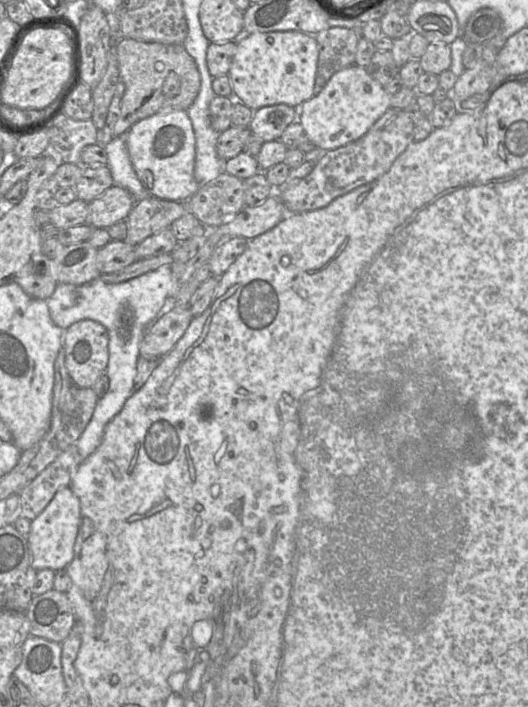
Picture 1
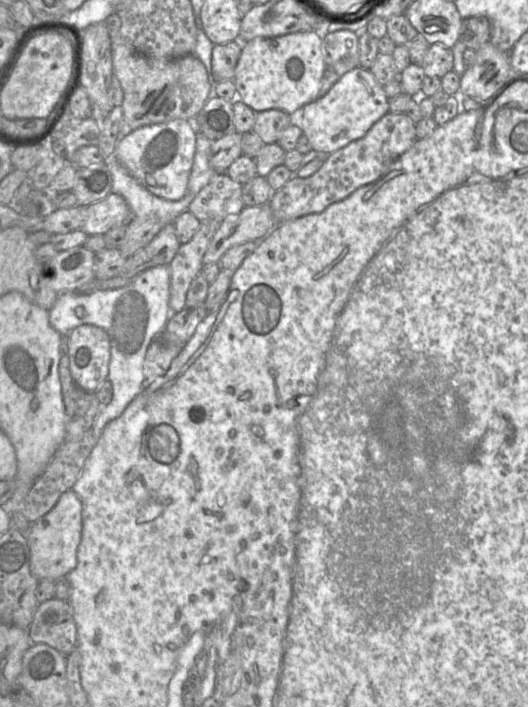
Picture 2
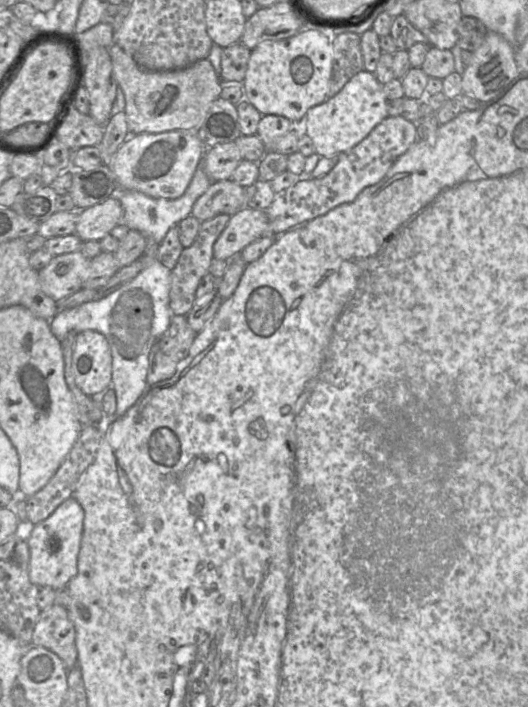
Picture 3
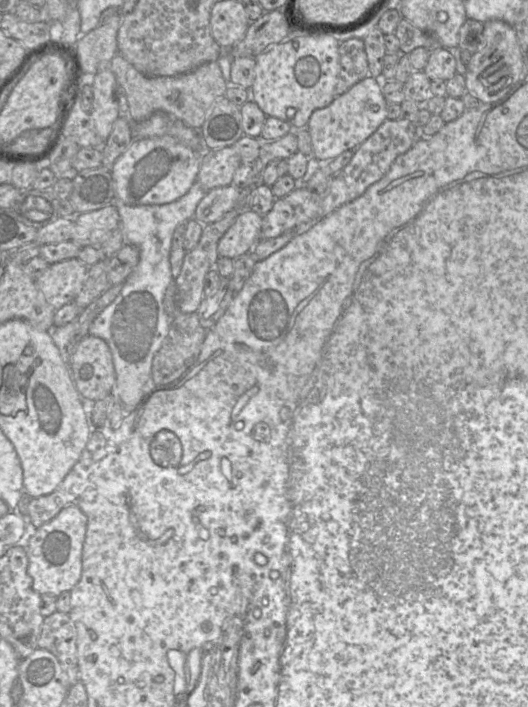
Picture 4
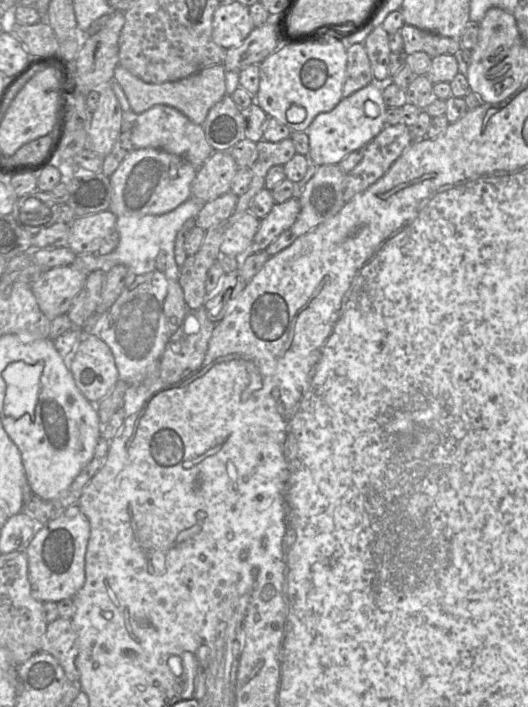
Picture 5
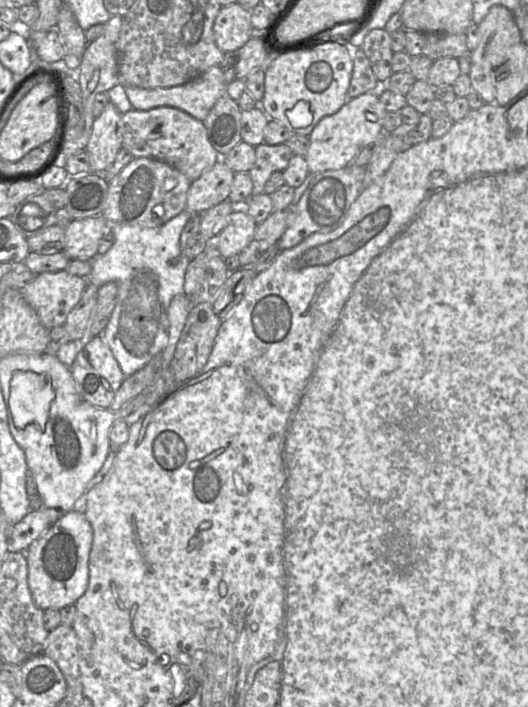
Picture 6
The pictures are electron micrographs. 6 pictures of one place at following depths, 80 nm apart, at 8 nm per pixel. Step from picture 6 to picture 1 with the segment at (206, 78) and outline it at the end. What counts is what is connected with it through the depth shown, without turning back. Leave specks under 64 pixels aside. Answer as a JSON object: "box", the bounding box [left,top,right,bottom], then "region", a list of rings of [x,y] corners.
{"box":[113,38,201,137],"region":[[[121,38],[116,42],[116,52],[125,92],[121,98],[120,115],[113,128],[114,137],[126,135],[135,123],[163,109],[187,111],[195,101],[201,87],[201,76],[195,60],[182,44]]]}

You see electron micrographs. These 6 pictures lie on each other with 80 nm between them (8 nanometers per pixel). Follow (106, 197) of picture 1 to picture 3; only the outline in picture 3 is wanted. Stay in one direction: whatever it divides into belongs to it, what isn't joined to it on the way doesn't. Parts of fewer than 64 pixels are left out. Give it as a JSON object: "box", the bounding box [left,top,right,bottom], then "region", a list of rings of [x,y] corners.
{"box":[75,196,123,242],"region":[[[111,196],[102,203],[78,210],[75,234],[83,242],[100,241],[113,228],[123,223],[123,215],[121,202]]]}

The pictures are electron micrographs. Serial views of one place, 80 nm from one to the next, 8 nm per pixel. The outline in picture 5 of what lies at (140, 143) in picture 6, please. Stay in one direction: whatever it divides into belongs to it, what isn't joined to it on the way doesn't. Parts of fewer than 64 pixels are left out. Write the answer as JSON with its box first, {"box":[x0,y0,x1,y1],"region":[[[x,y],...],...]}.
{"box":[122,105,215,169],"region":[[[156,105],[141,114],[123,112],[122,132],[135,149],[153,148],[177,155],[199,169],[215,151],[207,141],[202,125],[192,122],[179,110]]]}

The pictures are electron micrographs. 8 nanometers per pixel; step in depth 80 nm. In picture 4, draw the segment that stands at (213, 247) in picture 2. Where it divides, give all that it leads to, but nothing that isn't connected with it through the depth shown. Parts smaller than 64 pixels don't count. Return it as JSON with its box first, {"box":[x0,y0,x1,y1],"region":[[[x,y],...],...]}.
{"box":[218,209,263,259],"region":[[[247,209],[235,220],[218,243],[218,254],[221,257],[236,259],[252,251],[260,240],[263,217]]]}

